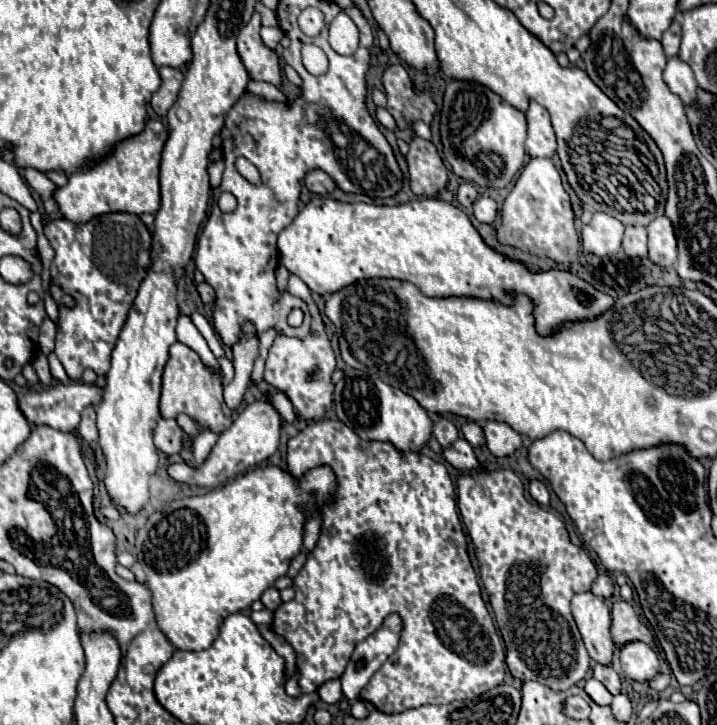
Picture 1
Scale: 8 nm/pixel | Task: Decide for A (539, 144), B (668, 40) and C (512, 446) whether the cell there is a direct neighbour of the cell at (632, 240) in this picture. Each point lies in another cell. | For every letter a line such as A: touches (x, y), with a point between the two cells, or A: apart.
A: apart
B: apart
C: apart

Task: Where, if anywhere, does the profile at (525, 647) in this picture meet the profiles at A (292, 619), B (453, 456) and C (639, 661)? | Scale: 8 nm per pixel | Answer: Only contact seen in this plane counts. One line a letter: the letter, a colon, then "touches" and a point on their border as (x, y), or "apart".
A: touches (502, 641)
B: touches (473, 470)
C: apart

